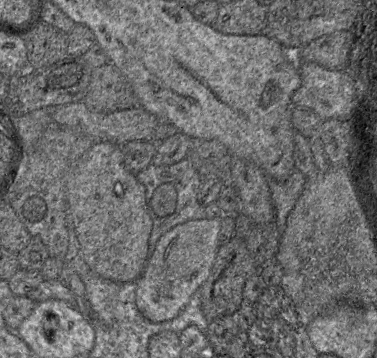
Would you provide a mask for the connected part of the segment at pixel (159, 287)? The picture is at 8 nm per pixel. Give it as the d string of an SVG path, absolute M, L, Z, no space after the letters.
M220 217L190 220L176 225L160 237L143 273L136 280L136 305L144 317L157 323L171 320L181 313L193 294L202 287L211 273L219 248L218 235L221 223L222 218Z

